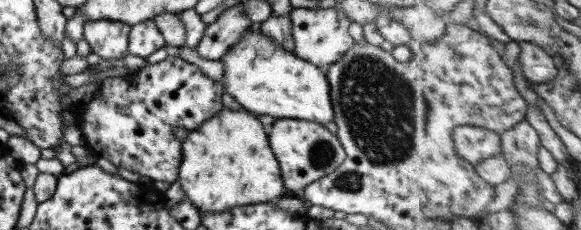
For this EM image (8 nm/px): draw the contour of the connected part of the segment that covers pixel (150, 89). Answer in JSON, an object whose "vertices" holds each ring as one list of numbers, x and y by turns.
{"vertices":[[168,56,160,63,147,65,147,67,139,71,128,73,124,77,107,77,107,79,103,79,103,81,98,82,99,87,95,89,93,97,89,99,89,103,82,105,80,123,78,124,82,133,83,144,86,146,86,150,89,151,96,159,105,158,117,168,127,169,127,171,134,171,139,175,149,177,152,181,166,181,169,184,172,184,178,178,179,167,183,157,182,142,175,138,173,135,173,129,175,129,175,127,183,127,183,129,186,129,189,132,195,131,196,129,199,129,201,125,203,125,204,121,211,119,215,114,219,113,224,108,221,99,225,93,223,84,210,79,206,74,203,74,198,67,191,65,191,63,187,63,187,61,183,61,183,59,180,57]]}

